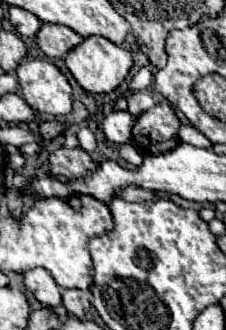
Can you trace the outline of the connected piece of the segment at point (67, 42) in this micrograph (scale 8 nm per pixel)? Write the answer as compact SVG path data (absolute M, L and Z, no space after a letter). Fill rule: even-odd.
M44 23L36 35L36 43L48 57L62 57L64 59L70 49L74 49L76 45L82 43L82 37L66 25Z

